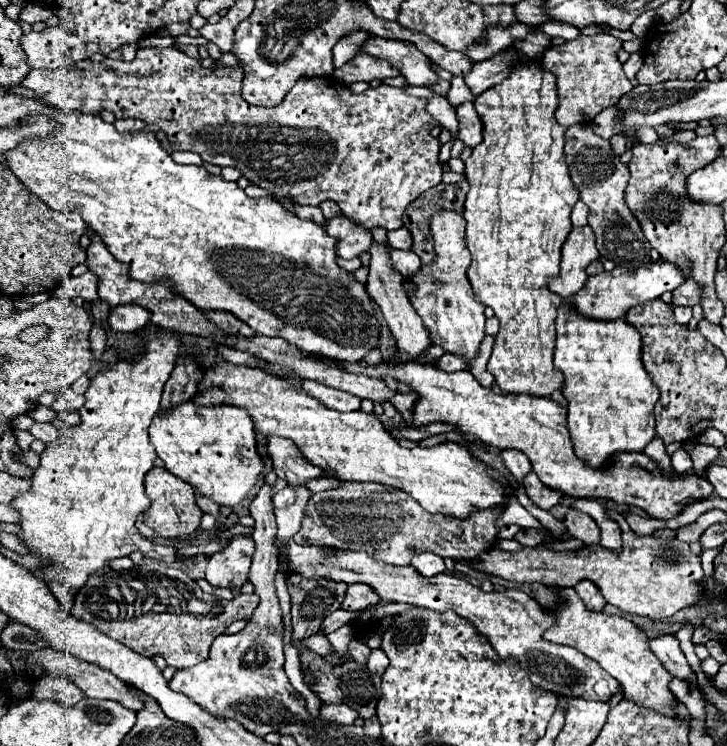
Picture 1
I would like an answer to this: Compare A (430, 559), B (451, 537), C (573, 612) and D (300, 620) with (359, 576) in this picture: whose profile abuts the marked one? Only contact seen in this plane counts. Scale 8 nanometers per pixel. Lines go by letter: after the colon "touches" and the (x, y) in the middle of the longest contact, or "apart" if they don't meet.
A: touches (423, 574)
B: touches (371, 556)
C: touches (579, 651)
D: touches (318, 577)

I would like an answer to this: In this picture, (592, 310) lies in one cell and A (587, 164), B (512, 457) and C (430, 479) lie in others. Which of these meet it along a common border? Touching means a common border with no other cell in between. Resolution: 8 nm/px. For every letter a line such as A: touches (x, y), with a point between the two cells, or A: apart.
A: touches (634, 267)
B: apart
C: apart

